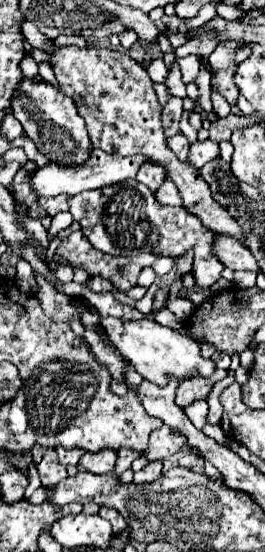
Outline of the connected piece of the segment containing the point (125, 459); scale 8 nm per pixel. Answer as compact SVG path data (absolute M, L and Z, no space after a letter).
M120 449L120 451L118 451L118 463L116 463L116 467L114 467L114 473L120 475L120 473L124 473L126 469L130 469L132 461L138 459L140 455L142 455L142 453L140 453L140 451L134 451L134 449Z

